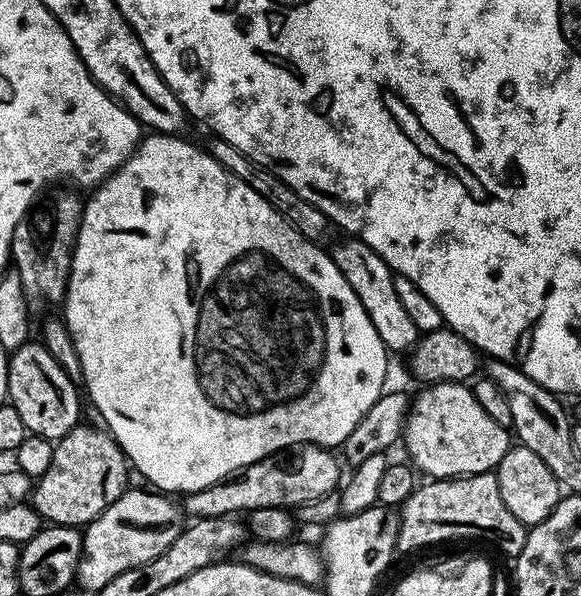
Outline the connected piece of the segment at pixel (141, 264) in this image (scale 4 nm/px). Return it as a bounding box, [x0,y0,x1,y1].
[64,132,387,495]

